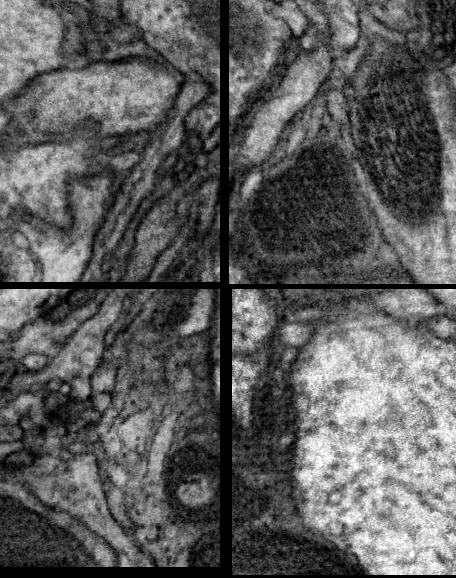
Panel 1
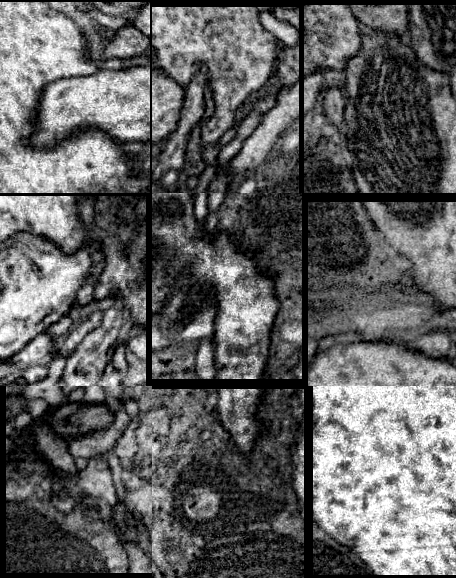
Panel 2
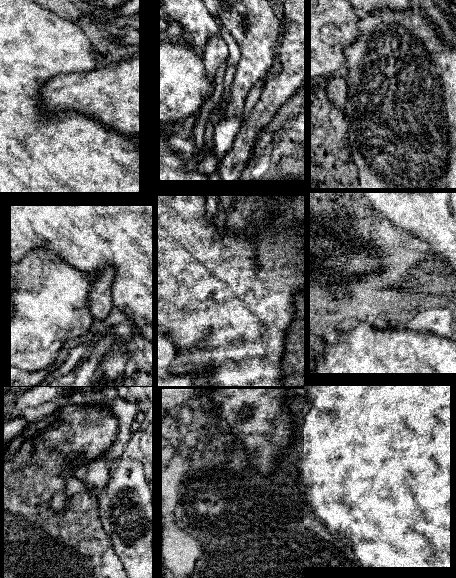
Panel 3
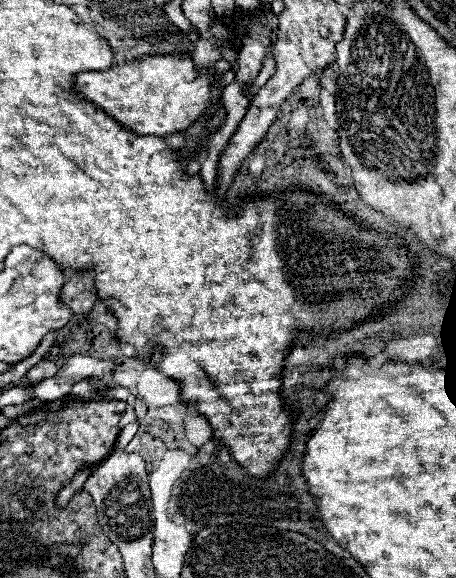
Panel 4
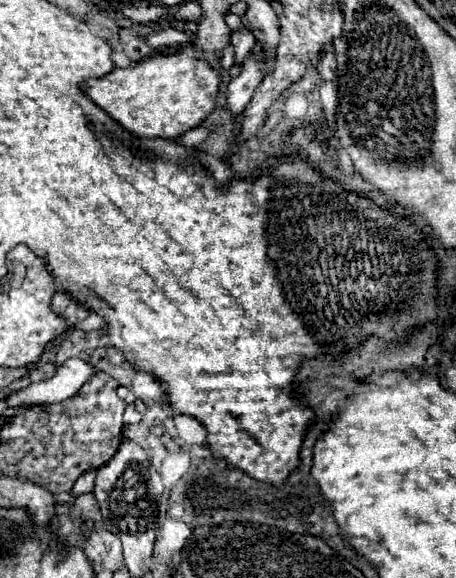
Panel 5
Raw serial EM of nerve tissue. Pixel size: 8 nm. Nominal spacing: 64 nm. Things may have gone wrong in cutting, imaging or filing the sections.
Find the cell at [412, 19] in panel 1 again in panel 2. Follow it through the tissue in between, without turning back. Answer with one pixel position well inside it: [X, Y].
[393, 18]

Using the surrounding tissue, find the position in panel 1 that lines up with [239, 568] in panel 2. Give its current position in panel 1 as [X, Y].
[244, 562]

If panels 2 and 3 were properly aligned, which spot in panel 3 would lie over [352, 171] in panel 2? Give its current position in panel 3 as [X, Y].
[359, 168]

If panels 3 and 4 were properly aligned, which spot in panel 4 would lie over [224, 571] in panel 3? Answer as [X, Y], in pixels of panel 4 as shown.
[213, 567]

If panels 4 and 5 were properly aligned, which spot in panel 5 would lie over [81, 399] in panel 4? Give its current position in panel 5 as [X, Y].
[83, 399]

